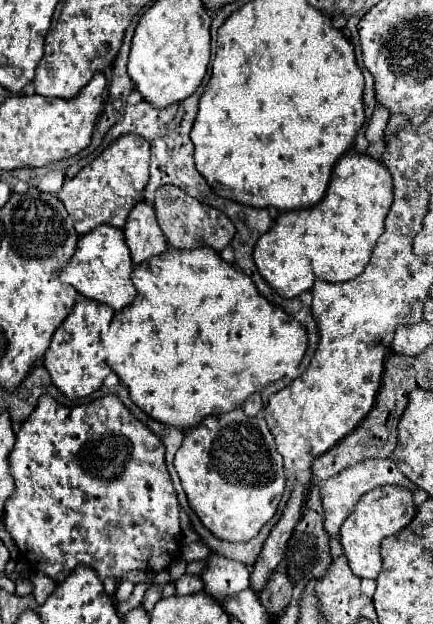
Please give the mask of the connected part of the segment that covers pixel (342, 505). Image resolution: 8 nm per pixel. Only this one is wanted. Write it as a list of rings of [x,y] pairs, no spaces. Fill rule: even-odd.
[[[364,460],[358,462],[346,470],[342,470],[338,476],[332,476],[326,482],[318,482],[320,492],[322,492],[322,506],[324,506],[324,528],[330,536],[338,536],[342,522],[346,520],[346,516],[354,510],[356,502],[360,500],[360,496],[364,496],[366,492],[378,488],[378,486],[386,486],[386,484],[396,484],[408,490],[416,490],[414,484],[410,484],[396,468],[394,462],[390,460]]]

